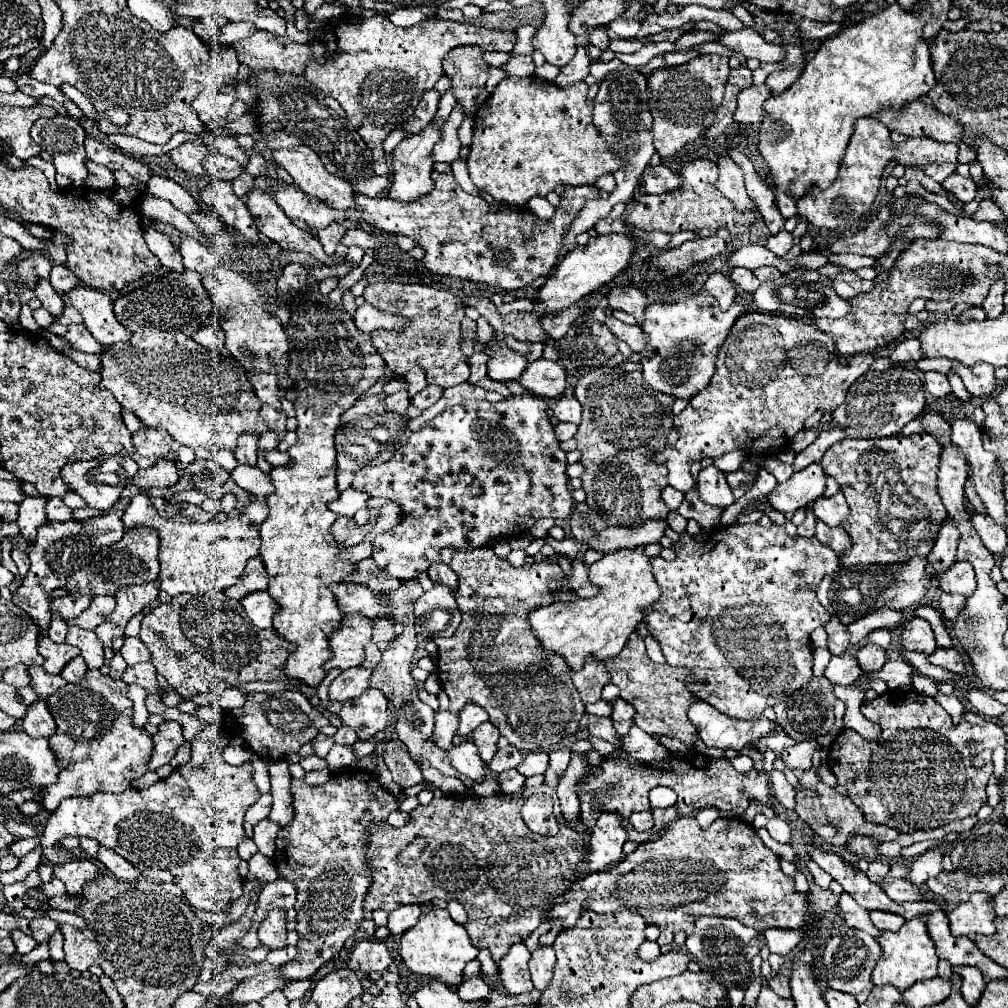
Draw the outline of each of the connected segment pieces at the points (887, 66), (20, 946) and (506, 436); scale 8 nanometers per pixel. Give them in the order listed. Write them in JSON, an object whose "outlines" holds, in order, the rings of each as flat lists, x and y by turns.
{"outlines":[[[899,3,889,5,881,13,867,17,865,21,843,29,833,39,827,39,813,59,807,61,803,75,781,95,769,97,763,105,765,119,759,127,759,153,767,161,775,191,777,191,777,209,785,219,797,215,797,199,807,193,811,187,825,189,835,181,839,163,845,155,849,137,853,133,853,125,859,117,877,115,883,107,901,107,911,99,919,99,929,93,935,85,935,75,931,71,931,41,923,39,925,25,925,7,921,11,907,13,899,7]],[[11,931,11,939,13,939,19,955,25,955,25,953,29,953,29,951,33,951,37,947,37,941,33,937,21,933,21,931]],[[527,393,497,403,469,399,447,407,421,431,411,433,407,445,403,445,391,461,359,469,351,487,363,489,369,495,387,497,401,507,401,523,379,533,373,541,373,559,377,567,389,575,411,579,417,571,427,571,431,563,441,563,439,551,445,547,469,551,499,537,515,537,531,529,543,517,569,517,575,501,567,487,565,467,565,451,559,447,559,439,555,437,547,403,541,403,539,397]]]}

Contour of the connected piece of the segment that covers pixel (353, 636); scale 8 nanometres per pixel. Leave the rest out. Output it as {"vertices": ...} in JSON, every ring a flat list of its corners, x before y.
{"vertices":[[343,615,341,629,329,635,329,649,333,657,325,669,349,669,361,665,365,659,365,645,371,641,371,619,363,615]]}

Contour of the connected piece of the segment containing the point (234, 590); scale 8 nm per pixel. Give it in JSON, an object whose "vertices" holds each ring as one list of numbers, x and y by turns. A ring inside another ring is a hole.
{"vertices":[[253,557,247,561,247,567,243,575,237,579,237,583,225,589,225,595,239,601,253,591,263,591,263,589,267,589,267,573,265,573,263,561,259,557]]}

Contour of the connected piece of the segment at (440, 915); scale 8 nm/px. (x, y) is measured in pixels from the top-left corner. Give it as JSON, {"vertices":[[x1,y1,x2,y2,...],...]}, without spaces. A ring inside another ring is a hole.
{"vertices":[[435,907,427,915,421,915,419,923,415,927,411,927,409,931,405,931,401,937,401,957,411,971,439,979,439,981,453,985,453,987,457,987,461,983,465,963,475,959,477,953,479,951,471,945,471,939,467,935,465,927,455,923,449,917,447,909]]}

